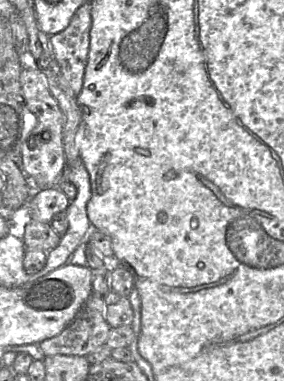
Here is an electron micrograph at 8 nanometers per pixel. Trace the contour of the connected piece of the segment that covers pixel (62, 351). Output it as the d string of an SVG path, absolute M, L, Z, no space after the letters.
M92 291L66 328L38 346L45 356L87 356L106 343L109 331L104 313L104 297Z

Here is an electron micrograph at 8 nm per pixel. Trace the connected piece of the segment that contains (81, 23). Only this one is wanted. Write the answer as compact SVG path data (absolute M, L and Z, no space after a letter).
M88 2L77 9L66 29L49 36L55 59L75 96L83 86L91 25L91 5Z

